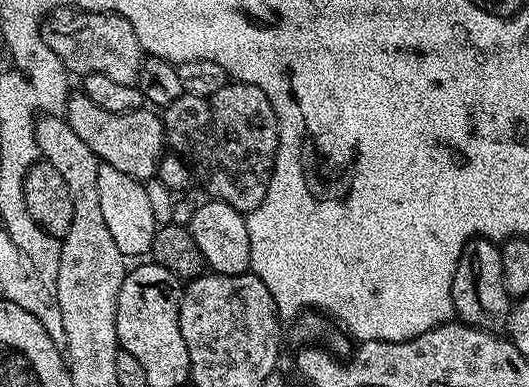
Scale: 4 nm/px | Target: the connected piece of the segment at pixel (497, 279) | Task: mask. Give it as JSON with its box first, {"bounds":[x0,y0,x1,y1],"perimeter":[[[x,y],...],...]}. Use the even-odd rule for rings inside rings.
{"bounds":[451,237,511,335],"perimeter":[[[475,237],[463,248],[459,256],[459,264],[455,268],[455,276],[451,280],[451,300],[453,313],[466,326],[473,326],[477,330],[485,330],[488,334],[500,335],[509,324],[509,308],[511,297],[503,284],[503,261],[500,259],[501,247],[488,238]]]}

